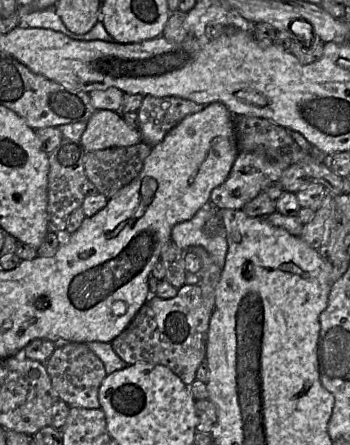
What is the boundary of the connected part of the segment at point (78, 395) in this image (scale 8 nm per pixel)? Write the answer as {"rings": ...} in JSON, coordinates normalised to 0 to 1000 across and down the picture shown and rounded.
{"rings":[[[183,771],[160,780],[129,813],[149,867],[166,894],[200,915],[283,919],[283,870],[306,845],[294,813],[240,771]]]}

